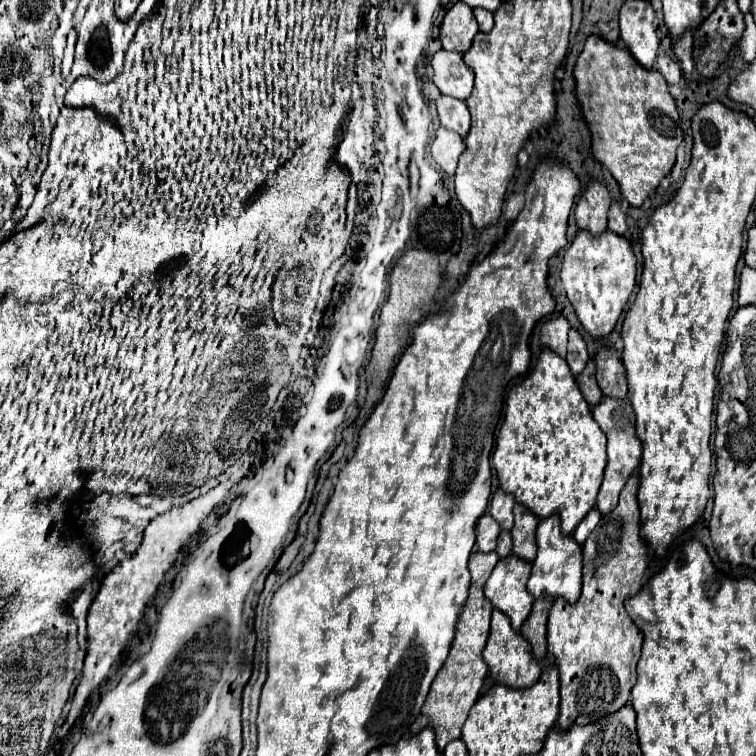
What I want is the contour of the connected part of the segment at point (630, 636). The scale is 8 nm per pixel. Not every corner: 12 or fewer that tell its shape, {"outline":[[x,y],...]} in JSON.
{"outline":[[633,473],[557,598],[547,661],[559,725],[621,709],[643,633],[623,599],[649,563]]}

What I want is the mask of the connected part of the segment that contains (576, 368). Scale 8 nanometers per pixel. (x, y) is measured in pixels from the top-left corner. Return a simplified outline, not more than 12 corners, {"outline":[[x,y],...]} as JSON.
{"outline":[[577,329],[569,331],[567,359],[573,375],[585,369],[585,341]]}

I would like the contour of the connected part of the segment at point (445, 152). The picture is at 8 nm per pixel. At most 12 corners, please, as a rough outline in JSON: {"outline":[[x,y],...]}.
{"outline":[[439,129],[431,155],[453,175],[465,149],[461,135]]}

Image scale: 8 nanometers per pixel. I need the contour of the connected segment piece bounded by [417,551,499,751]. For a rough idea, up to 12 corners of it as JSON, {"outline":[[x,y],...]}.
{"outline":[[497,553],[469,557],[471,589],[449,663],[431,685],[417,725],[437,747],[461,737],[487,663]]}

